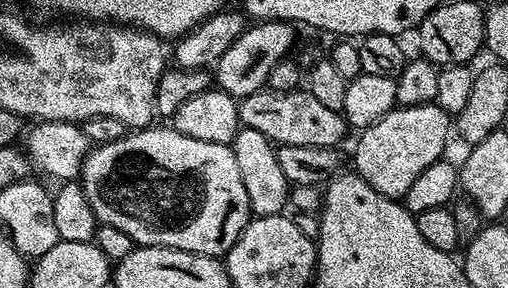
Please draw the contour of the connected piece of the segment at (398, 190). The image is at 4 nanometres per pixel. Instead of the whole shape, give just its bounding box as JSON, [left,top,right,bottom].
[353,102,452,200]

